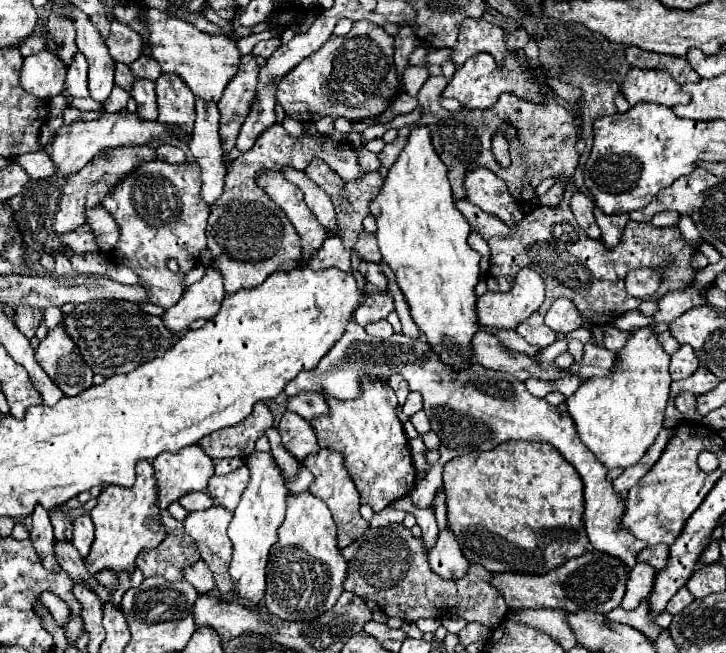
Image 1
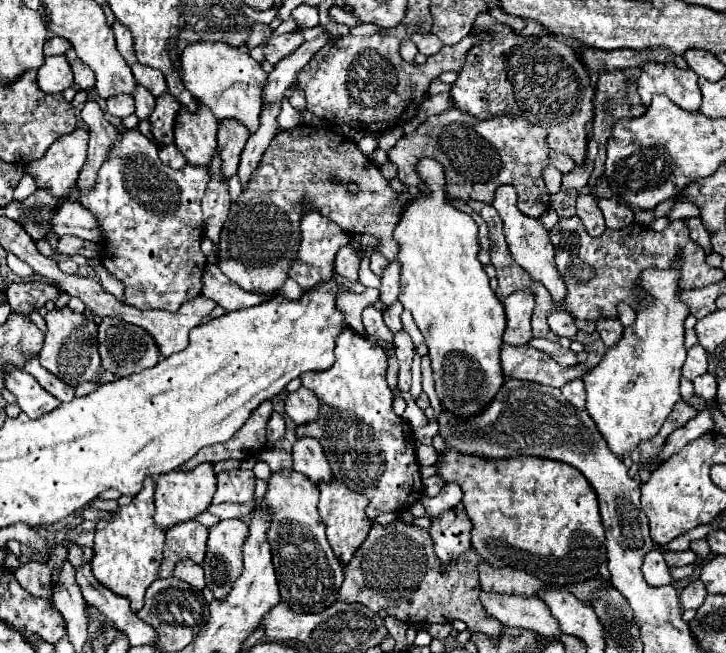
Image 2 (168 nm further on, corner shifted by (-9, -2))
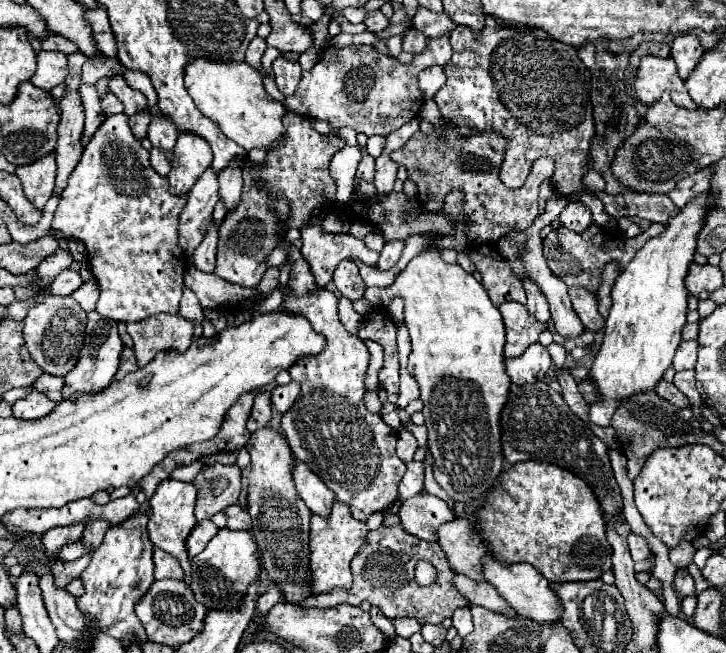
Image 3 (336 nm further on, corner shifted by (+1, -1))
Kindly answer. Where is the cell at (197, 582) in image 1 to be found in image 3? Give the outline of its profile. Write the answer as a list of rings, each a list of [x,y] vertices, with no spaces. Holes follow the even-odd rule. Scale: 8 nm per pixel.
[[[154,546],[154,564],[156,564],[156,572],[154,572],[156,580],[164,580],[164,578],[178,578],[180,580],[180,578],[184,578],[184,572],[182,572],[178,560],[158,546]]]

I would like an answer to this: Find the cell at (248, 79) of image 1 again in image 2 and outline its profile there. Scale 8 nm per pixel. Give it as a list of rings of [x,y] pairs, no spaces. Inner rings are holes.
[[[224,119],[220,121],[218,129],[218,151],[222,157],[222,171],[226,173],[226,179],[230,179],[240,163],[240,153],[244,149],[244,143],[248,141],[250,131],[246,125],[242,125],[236,119]]]

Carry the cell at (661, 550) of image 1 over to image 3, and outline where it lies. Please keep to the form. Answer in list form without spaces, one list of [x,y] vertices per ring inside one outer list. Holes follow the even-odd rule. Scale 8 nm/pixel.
[[[680,542],[676,548],[670,550],[670,562],[676,568],[690,566],[692,564],[692,558],[694,558],[694,552],[696,552],[696,548],[690,542]]]

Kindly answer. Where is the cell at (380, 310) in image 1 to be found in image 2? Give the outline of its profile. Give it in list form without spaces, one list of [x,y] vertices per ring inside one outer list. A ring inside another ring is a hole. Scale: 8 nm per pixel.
[[[392,261],[384,269],[382,287],[380,287],[380,301],[384,305],[382,311],[388,311],[388,307],[398,301],[398,293],[400,293],[400,269],[398,269],[398,261]]]

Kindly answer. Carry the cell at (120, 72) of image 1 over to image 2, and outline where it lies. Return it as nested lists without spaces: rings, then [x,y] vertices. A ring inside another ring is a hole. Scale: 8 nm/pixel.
[[[138,85],[134,89],[134,101],[136,101],[138,119],[146,119],[152,113],[152,109],[154,109],[154,97],[150,95],[150,91],[146,91],[146,87]]]

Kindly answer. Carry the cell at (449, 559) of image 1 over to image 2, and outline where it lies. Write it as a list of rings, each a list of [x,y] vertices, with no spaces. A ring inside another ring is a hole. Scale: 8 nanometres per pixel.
[[[454,509],[432,521],[428,533],[434,541],[434,551],[440,559],[442,571],[446,571],[450,563],[460,559],[462,553],[470,549],[470,529],[472,525],[466,513],[456,513]]]

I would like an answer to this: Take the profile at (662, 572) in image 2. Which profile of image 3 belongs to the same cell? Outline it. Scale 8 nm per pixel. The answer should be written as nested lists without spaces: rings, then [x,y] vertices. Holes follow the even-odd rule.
[[[630,532],[630,534],[628,534],[628,546],[630,546],[632,560],[646,560],[646,558],[650,556],[648,542],[646,542],[642,536],[634,534],[634,532]]]

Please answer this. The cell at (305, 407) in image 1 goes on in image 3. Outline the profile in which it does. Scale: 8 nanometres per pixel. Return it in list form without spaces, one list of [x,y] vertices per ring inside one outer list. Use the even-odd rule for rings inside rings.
[[[288,382],[286,386],[276,386],[274,392],[272,392],[272,406],[278,412],[286,412],[294,404],[298,394],[300,394],[300,384],[298,382]]]

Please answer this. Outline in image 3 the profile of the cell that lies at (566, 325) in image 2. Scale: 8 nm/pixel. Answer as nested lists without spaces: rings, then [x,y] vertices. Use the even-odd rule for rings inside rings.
[[[524,278],[522,280],[524,284],[524,290],[526,290],[526,296],[528,296],[528,312],[542,324],[548,324],[550,322],[550,310],[548,310],[548,302],[544,298],[544,294],[540,292],[540,286],[536,282],[532,282],[530,278]]]

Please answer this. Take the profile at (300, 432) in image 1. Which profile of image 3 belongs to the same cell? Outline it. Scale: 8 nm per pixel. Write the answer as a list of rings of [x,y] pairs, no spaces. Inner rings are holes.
[[[296,460],[294,466],[294,482],[296,482],[298,496],[310,508],[310,512],[328,518],[336,502],[334,492],[330,492],[330,488],[316,474],[312,474],[312,470],[308,470],[306,464],[300,464],[300,460]]]

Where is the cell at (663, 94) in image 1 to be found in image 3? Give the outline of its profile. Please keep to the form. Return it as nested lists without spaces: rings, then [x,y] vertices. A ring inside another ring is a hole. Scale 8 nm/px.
[[[644,56],[642,64],[636,72],[636,94],[642,102],[652,104],[656,102],[662,92],[668,90],[672,96],[672,102],[696,110],[696,102],[690,98],[684,82],[678,76],[678,68],[672,58],[660,58],[660,56]]]

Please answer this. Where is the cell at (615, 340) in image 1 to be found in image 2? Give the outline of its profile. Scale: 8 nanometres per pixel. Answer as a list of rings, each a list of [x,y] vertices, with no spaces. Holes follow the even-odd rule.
[[[618,319],[600,321],[600,323],[596,323],[596,329],[598,329],[602,341],[606,343],[606,347],[614,347],[622,339],[622,333],[624,333],[624,327]]]

